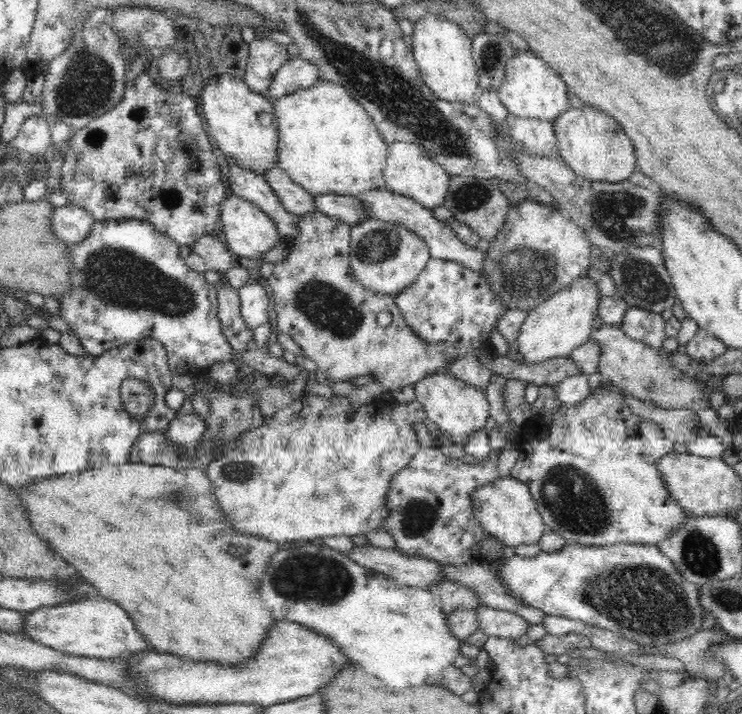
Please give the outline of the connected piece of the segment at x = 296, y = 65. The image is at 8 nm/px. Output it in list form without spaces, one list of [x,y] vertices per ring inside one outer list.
[[[299,56],[290,59],[276,72],[272,86],[264,96],[274,102],[277,98],[286,96],[296,89],[310,88],[322,80],[320,67]]]

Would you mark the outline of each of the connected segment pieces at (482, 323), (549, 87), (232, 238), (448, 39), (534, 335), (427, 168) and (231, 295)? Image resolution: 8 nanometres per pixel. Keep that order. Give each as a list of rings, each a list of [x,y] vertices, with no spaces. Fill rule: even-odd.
[[[430,258],[414,284],[396,294],[396,304],[412,332],[423,343],[446,342],[455,348],[455,360],[442,368],[448,376],[462,380],[470,387],[487,390],[495,373],[488,368],[486,360],[482,360],[482,354],[497,356],[490,336],[498,330],[498,320],[506,314],[508,307],[484,276],[452,260]]]
[[[522,51],[506,66],[505,78],[496,92],[511,116],[554,124],[572,108],[568,90],[568,84],[559,72],[550,68],[544,60],[536,57],[531,51]]]
[[[236,195],[222,204],[222,221],[224,221],[223,239],[234,256],[261,261],[264,254],[274,250],[278,242],[284,241],[283,236],[278,232],[277,224],[268,213],[253,202]]]
[[[430,14],[418,25],[414,25],[412,42],[415,62],[432,94],[448,102],[478,105],[478,99],[484,90],[473,58],[473,37],[466,36],[456,23]]]
[[[590,276],[574,280],[572,284],[554,293],[546,302],[531,308],[526,322],[514,345],[514,352],[519,352],[526,363],[570,355],[578,346],[582,346],[594,331],[594,322],[598,318],[598,308],[602,306],[602,294],[598,282]]]
[[[396,142],[390,144],[389,148],[390,158],[384,168],[387,189],[410,197],[430,210],[438,206],[444,207],[446,196],[450,192],[452,175],[438,161],[432,160],[425,148],[419,144]]]
[[[225,274],[222,276],[224,276],[224,286],[218,288],[218,315],[222,319],[222,329],[226,339],[240,352],[257,349],[258,343],[254,339],[253,328],[242,317],[239,294],[235,288],[227,284]]]

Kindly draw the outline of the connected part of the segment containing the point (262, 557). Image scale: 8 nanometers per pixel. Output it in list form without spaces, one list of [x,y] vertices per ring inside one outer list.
[[[133,463],[120,466],[116,472],[116,481],[106,481],[105,473],[100,471],[90,471],[76,475],[67,475],[48,481],[41,481],[33,484],[28,489],[14,489],[21,494],[23,502],[26,505],[26,511],[33,520],[33,526],[44,539],[50,542],[50,547],[64,557],[70,564],[76,567],[78,574],[92,583],[97,589],[98,596],[101,599],[112,600],[129,612],[130,617],[134,619],[138,631],[148,639],[148,643],[156,652],[162,654],[171,654],[179,656],[192,662],[202,661],[203,663],[214,663],[222,667],[238,667],[245,664],[248,660],[261,652],[262,644],[269,635],[270,628],[277,624],[273,612],[267,609],[263,595],[261,594],[262,578],[266,576],[270,562],[274,554],[280,550],[281,543],[260,536],[250,536],[249,533],[238,532],[230,519],[226,516],[220,502],[215,496],[214,486],[210,478],[204,471],[198,469],[179,470],[162,465],[148,465],[142,463]]]

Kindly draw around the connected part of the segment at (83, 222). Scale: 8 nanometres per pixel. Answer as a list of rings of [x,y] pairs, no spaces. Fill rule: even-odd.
[[[74,204],[58,206],[52,218],[53,229],[58,237],[70,244],[84,242],[92,234],[97,221],[92,212]]]

